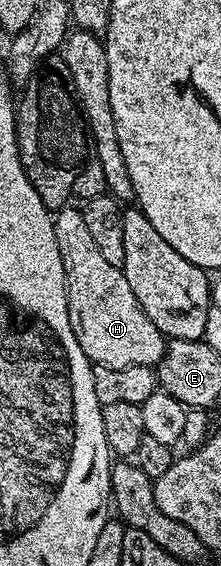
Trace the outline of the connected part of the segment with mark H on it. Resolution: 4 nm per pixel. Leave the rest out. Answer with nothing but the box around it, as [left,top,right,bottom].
[52,207,166,366]

